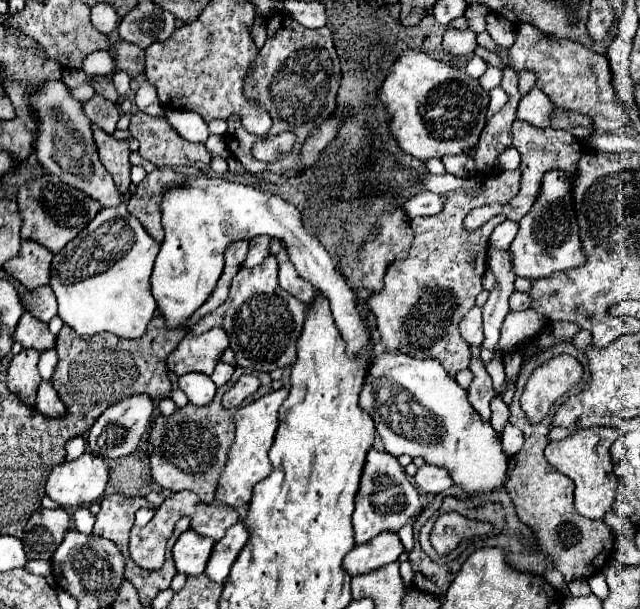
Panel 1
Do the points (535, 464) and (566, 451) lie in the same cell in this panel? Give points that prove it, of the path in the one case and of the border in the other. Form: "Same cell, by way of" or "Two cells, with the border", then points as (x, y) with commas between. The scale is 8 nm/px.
Two cells, with the border (548, 442), (548, 446), (544, 451), (545, 458), (557, 472), (568, 476), (573, 481), (575, 507)

